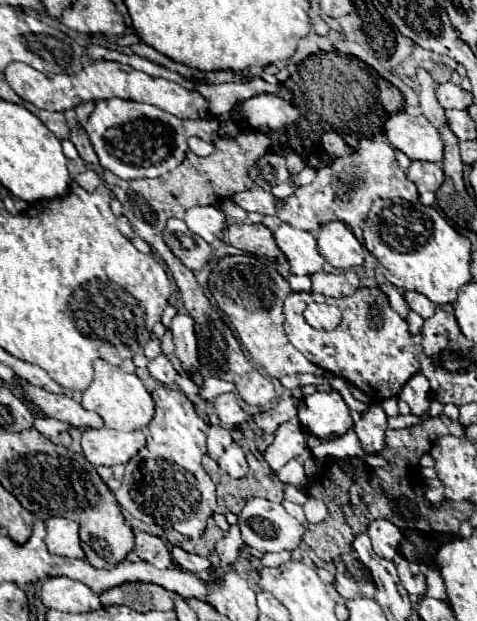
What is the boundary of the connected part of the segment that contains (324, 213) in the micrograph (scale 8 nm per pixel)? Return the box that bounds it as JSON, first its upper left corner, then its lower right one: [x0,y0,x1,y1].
[278,139,418,231]

